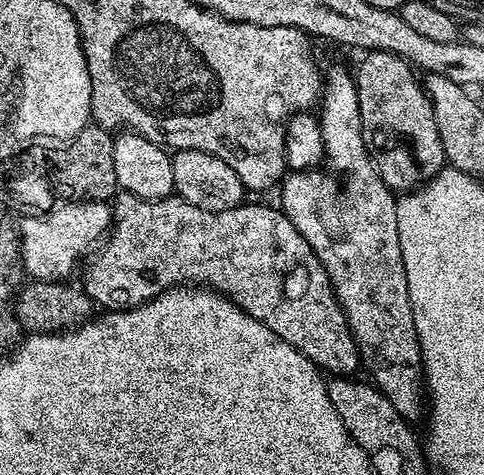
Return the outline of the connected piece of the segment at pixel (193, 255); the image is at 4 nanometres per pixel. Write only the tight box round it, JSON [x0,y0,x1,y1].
[82,192,362,374]

